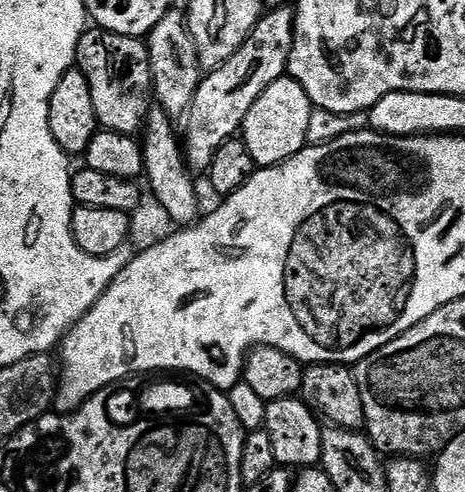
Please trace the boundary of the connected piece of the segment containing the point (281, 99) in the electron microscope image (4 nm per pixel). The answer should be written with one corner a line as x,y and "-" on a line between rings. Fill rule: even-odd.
289,75
278,77
249,107
249,115
245,115
241,136
249,147
249,155
253,155
256,166
280,165
297,155
307,145
309,131
309,115
312,111
309,95

